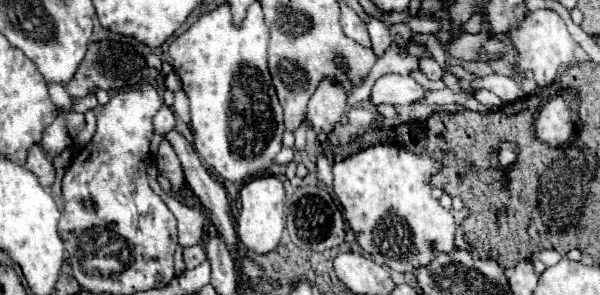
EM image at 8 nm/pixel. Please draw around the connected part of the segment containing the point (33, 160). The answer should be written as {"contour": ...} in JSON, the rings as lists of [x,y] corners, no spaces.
{"contour":[[[32,145],[28,149],[28,161],[26,161],[26,167],[32,169],[32,173],[36,173],[40,177],[40,185],[44,187],[50,187],[52,181],[54,181],[54,175],[56,175],[56,169],[52,165],[52,161],[46,157],[46,153],[42,151],[40,145]]]}

